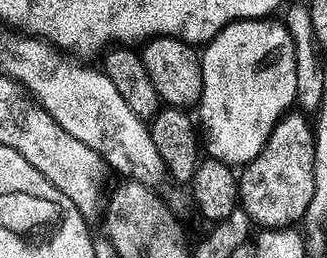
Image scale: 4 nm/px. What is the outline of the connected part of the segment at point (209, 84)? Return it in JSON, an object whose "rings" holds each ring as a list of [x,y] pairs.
{"rings":[[[246,18],[242,22],[229,22],[212,41],[205,43],[200,54],[202,95],[196,114],[199,114],[197,117],[200,119],[204,150],[209,157],[227,162],[235,168],[245,166],[257,156],[274,125],[296,102],[296,52],[292,48],[292,38],[281,21],[270,21],[274,20]]]}

